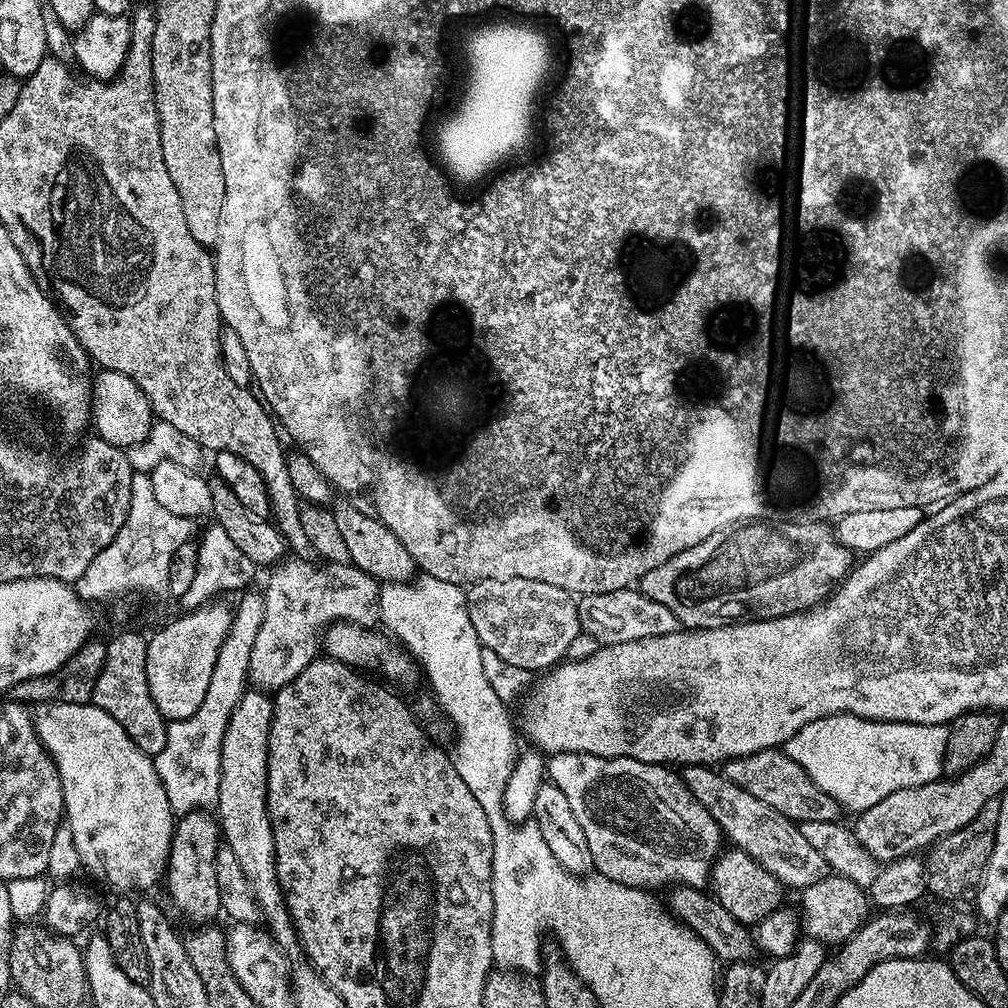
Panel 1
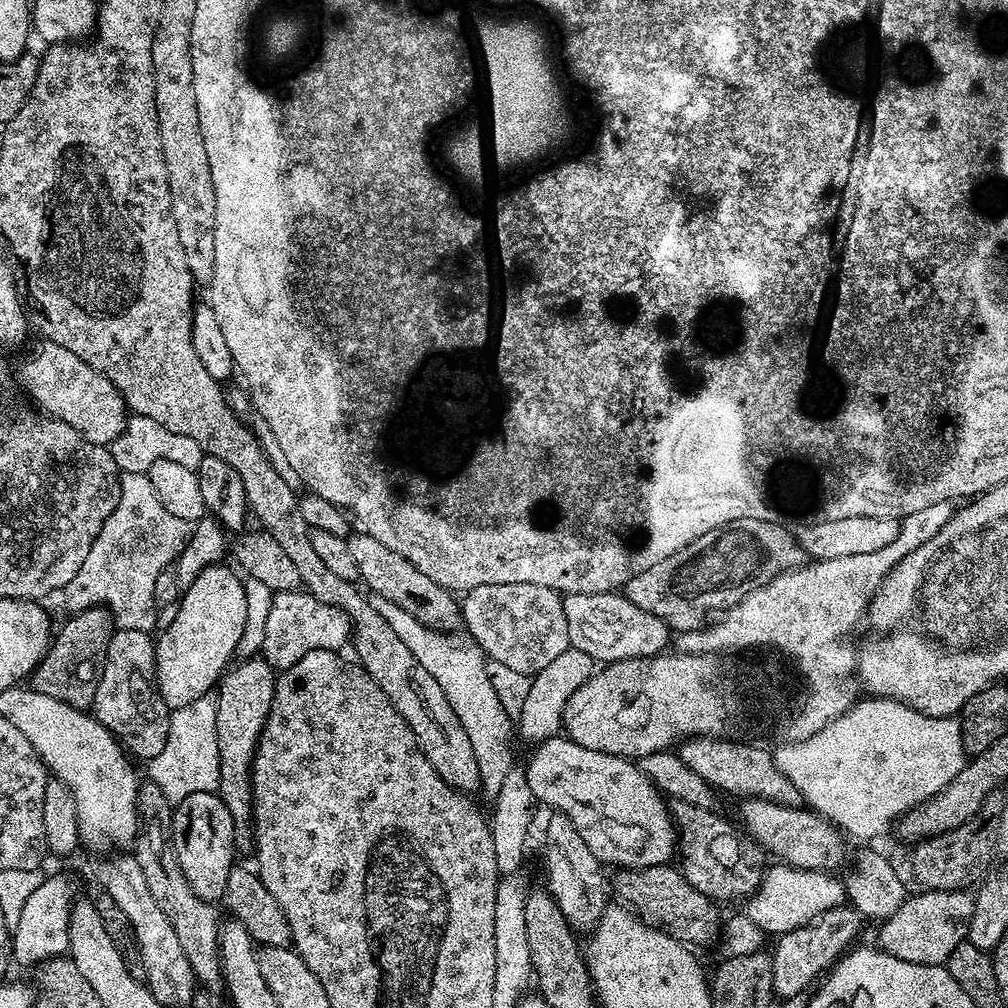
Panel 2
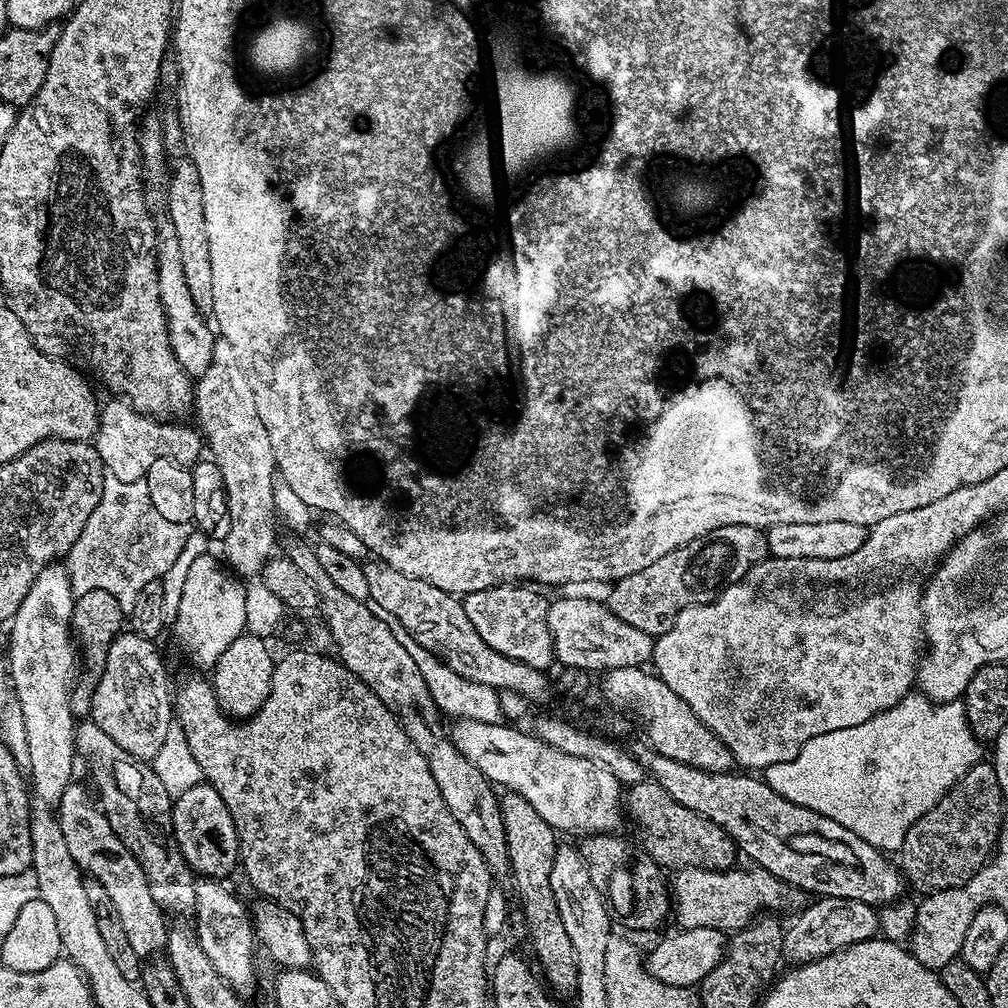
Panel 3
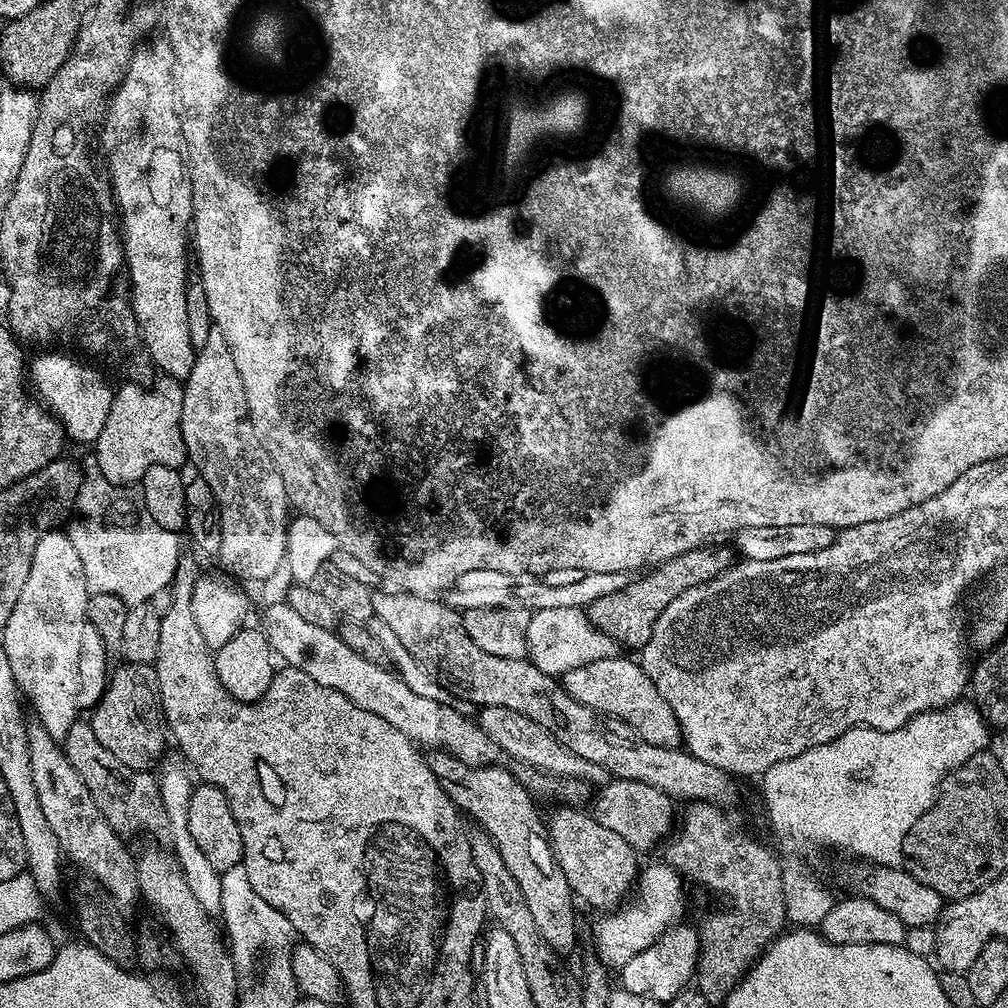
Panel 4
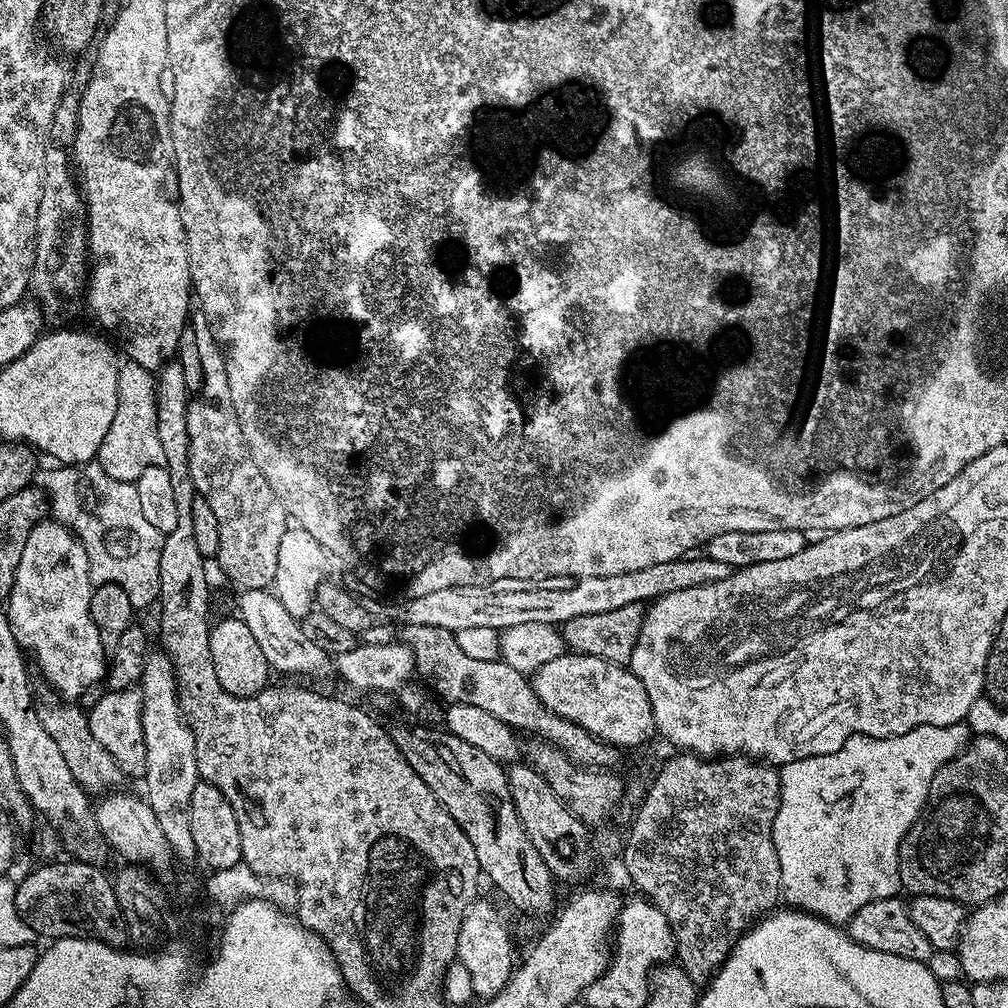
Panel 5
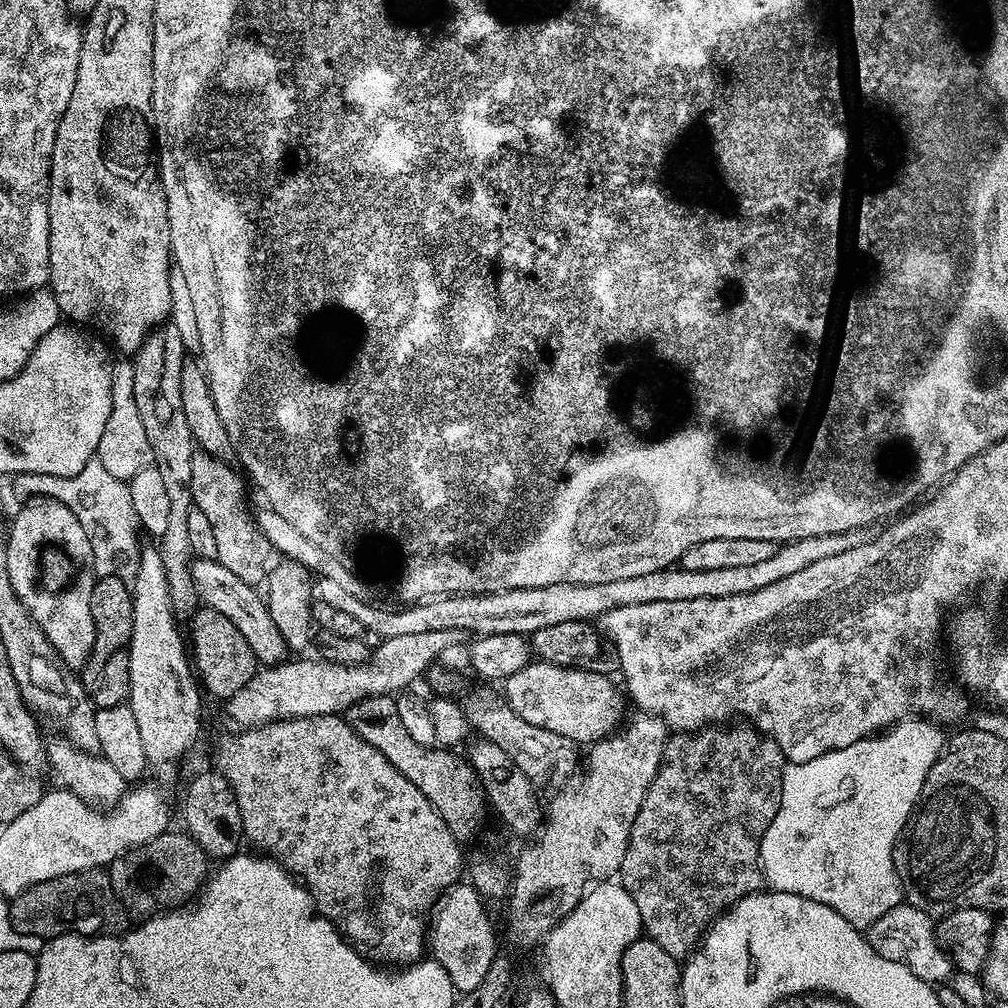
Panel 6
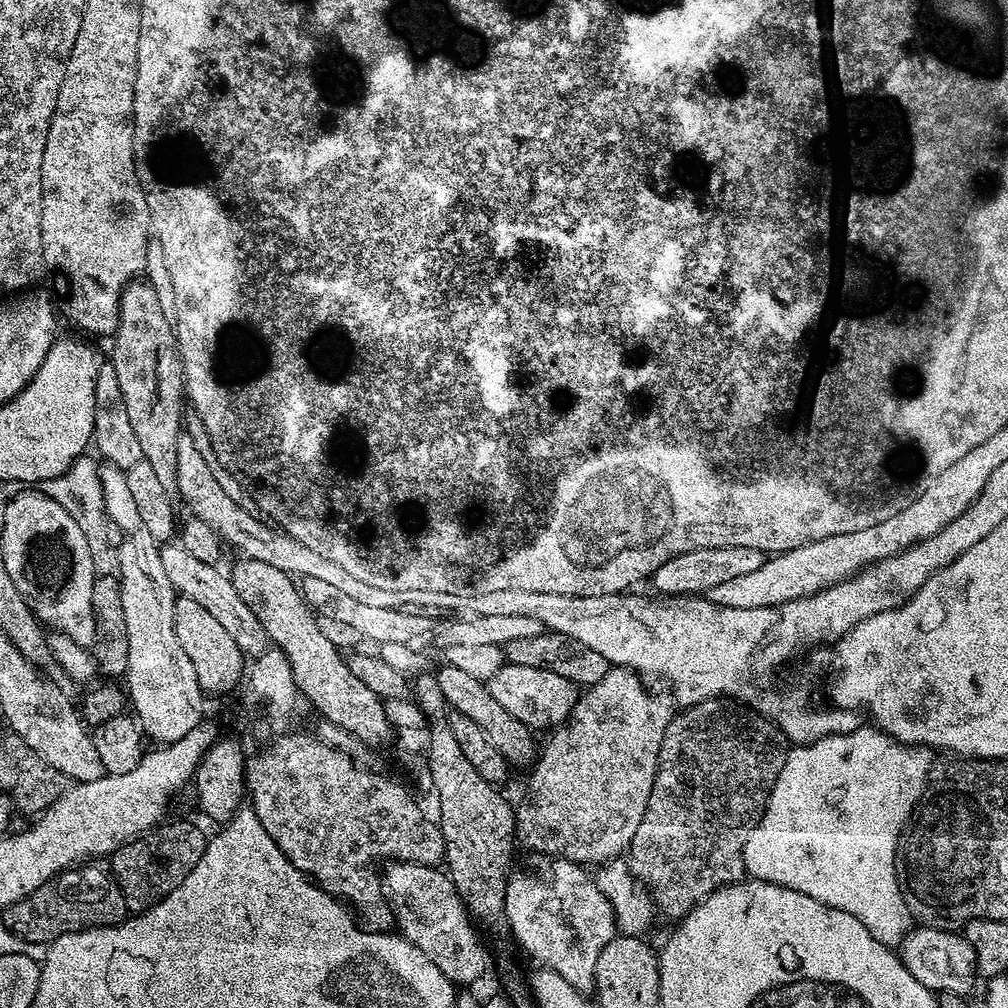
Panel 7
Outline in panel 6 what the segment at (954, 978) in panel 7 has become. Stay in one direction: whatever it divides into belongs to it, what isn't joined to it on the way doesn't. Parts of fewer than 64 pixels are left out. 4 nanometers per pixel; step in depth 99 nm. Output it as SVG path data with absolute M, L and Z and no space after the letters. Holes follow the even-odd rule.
M902 902L894 906L894 910L882 914L878 922L866 929L866 935L872 949L882 954L882 958L906 965L915 976L922 978L927 984L939 985L953 975L954 961L940 943L937 925L925 909Z

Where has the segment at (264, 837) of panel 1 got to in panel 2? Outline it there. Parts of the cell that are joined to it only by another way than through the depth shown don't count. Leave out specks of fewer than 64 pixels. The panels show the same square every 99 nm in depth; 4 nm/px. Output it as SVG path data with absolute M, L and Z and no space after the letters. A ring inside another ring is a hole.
M263 658L241 659L233 663L221 676L217 700L217 742L220 755L220 787L218 795L224 799L234 818L236 847L251 849L254 844L252 818L252 759L262 730L268 727L270 706L276 693L277 673Z

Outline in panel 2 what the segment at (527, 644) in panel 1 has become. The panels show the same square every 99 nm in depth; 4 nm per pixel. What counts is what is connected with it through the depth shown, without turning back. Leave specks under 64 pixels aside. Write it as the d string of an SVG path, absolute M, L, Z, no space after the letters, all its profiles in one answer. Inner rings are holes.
M484 583L465 593L461 621L473 643L493 662L535 676L571 647L561 593L533 583Z

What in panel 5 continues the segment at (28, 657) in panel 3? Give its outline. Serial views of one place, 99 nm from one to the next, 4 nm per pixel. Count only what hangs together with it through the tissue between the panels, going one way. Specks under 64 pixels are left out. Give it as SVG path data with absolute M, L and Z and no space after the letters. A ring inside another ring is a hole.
M45 518L40 523L34 525L30 530L30 534L26 538L26 546L22 546L22 558L18 558L18 570L14 574L14 582L12 583L12 591L6 597L8 609L6 615L12 629L14 630L14 638L20 644L20 647L27 650L36 659L36 664L40 667L40 672L44 675L44 680L56 692L61 692L63 699L68 702L75 701L76 696L80 696L87 690L91 684L96 684L105 679L106 676L106 645L100 641L100 631L98 626L94 626L94 618L90 614L90 598L92 597L92 589L94 585L90 578L90 570L88 569L88 559L86 558L86 550L82 546L80 539L72 533L71 528L56 523L55 519Z

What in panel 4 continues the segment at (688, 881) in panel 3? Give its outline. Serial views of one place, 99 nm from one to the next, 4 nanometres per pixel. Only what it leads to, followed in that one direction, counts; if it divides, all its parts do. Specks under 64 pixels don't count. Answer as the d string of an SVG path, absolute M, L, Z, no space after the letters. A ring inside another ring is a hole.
M659 862L660 864L648 864L645 866L644 868L644 865L643 867L641 867L639 869L639 872L638 872L638 879L634 885L634 895L631 897L631 899L629 899L627 902L624 902L624 903L621 903L619 905L619 907L617 907L615 910L612 910L612 911L609 911L607 914L604 914L604 915L608 915L609 916L604 916L601 918L600 921L597 922L596 924L596 952L598 955L600 956L597 956L598 957L598 960L599 960L599 963L603 964L605 968L609 969L609 970L619 970L621 968L624 968L626 966L626 962L630 962L630 958L634 958L634 954L638 954L639 952L641 952L642 950L646 950L649 946L652 945L652 943L654 943L654 941L659 938L662 933L664 932L667 932L669 928L681 923L681 921L683 921L685 919L684 917L684 884L686 885L686 880L685 880L685 877L681 876L679 872L676 871L675 868L671 868L671 866L669 866L668 863L666 862Z

